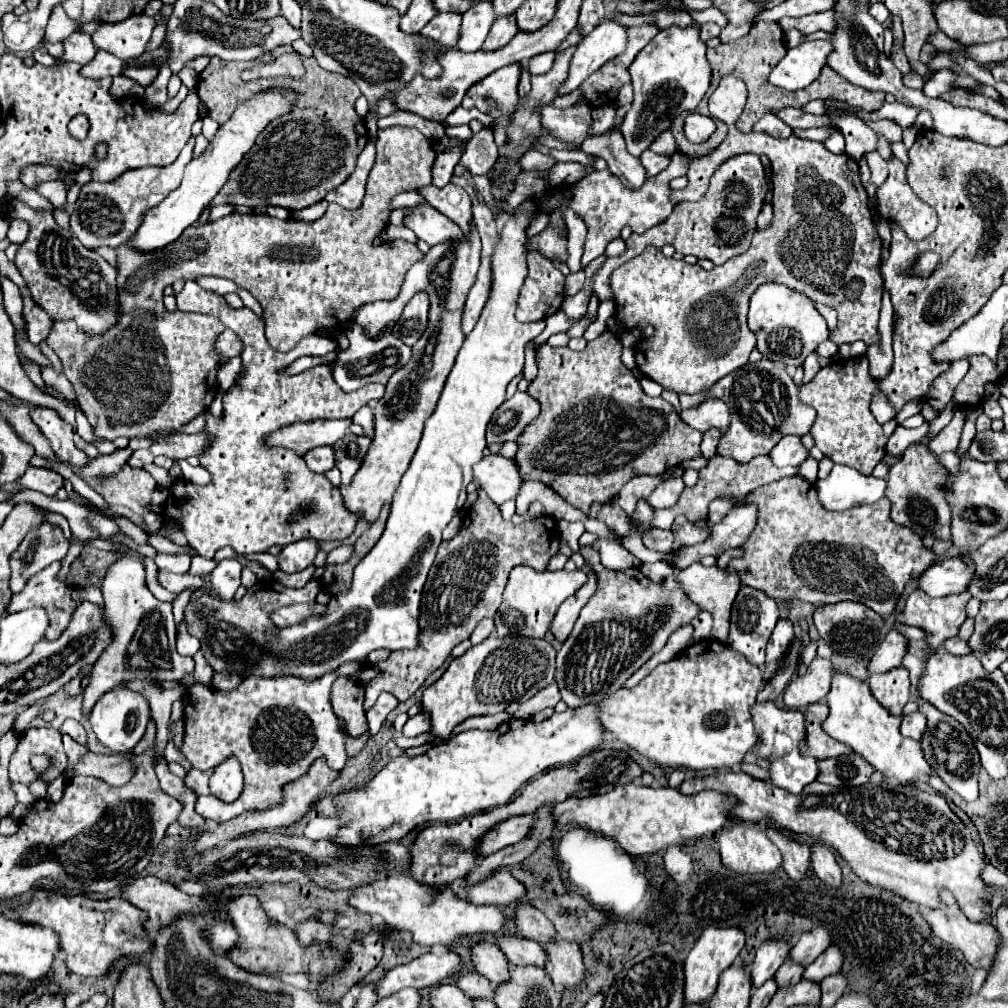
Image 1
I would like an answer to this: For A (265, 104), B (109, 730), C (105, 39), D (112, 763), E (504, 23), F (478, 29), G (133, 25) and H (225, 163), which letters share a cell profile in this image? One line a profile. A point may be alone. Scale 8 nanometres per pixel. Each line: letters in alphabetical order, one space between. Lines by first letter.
A H
B
C G
D
E
F

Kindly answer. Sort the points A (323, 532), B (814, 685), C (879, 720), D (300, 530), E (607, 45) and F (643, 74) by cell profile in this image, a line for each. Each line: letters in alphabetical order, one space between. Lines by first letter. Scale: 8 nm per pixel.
A D
B
C
E
F

